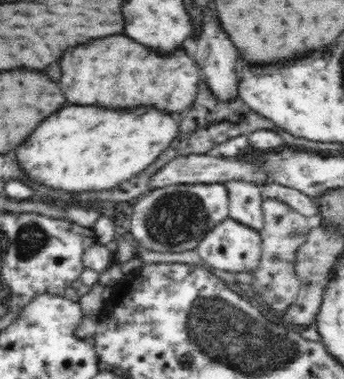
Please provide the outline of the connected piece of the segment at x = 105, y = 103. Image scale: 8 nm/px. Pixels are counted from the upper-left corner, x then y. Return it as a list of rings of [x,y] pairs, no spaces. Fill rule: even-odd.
[[[128,36],[104,38],[104,42],[78,46],[60,64],[62,64],[60,90],[64,92],[66,100],[76,106],[98,106],[106,110],[120,110],[124,104],[126,112],[132,112],[136,108],[156,108],[162,114],[180,114],[194,106],[199,92],[198,82],[200,82],[201,71],[190,58],[186,58],[186,54],[176,54],[176,58],[160,58],[152,54],[152,50],[148,50],[146,46],[132,42],[132,38]]]

